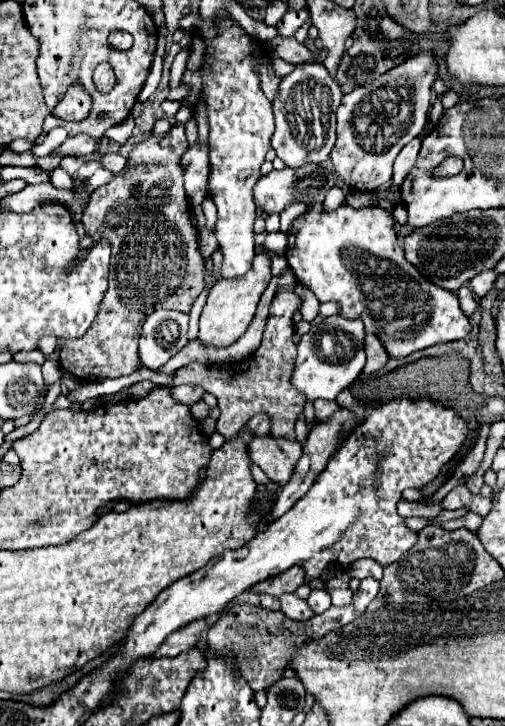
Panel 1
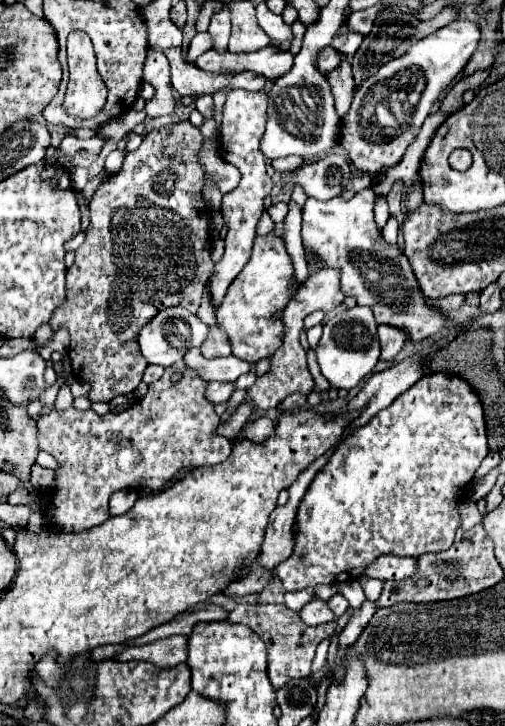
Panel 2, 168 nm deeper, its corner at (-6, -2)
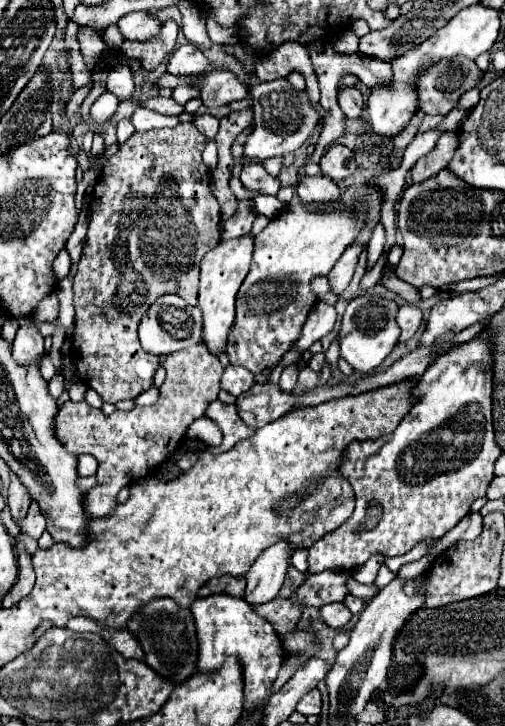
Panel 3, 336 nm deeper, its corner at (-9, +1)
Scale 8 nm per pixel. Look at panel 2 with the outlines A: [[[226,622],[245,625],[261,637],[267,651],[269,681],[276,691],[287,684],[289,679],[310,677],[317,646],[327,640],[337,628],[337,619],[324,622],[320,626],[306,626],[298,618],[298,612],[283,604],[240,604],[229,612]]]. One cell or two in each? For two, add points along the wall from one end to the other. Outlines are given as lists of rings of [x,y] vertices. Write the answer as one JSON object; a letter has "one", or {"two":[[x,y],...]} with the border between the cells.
{"A":"one"}

